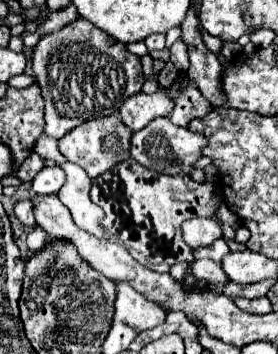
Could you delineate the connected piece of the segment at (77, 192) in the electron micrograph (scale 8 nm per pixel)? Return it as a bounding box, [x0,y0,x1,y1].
[59,163,103,237]

